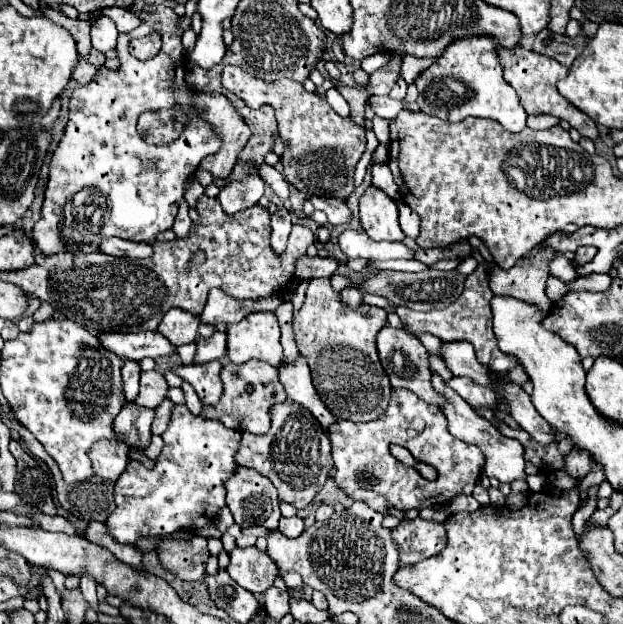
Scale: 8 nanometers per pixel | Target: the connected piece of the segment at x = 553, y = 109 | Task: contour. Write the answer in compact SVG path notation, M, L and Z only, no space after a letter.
M517 46L515 50L503 50L503 48L499 48L499 60L501 60L501 66L503 66L505 80L519 94L521 104L523 104L523 108L525 108L527 114L551 114L551 116L557 116L559 120L567 120L573 128L579 130L579 134L583 138L589 138L593 142L599 138L597 124L591 118L587 118L587 114L583 114L581 110L577 110L575 106L571 106L569 102L565 102L565 98L555 88L557 80L561 80L561 78L567 76L567 68L565 66L561 66L559 62L555 62L553 58L541 56L537 52L529 52L525 48L521 48L521 46Z

